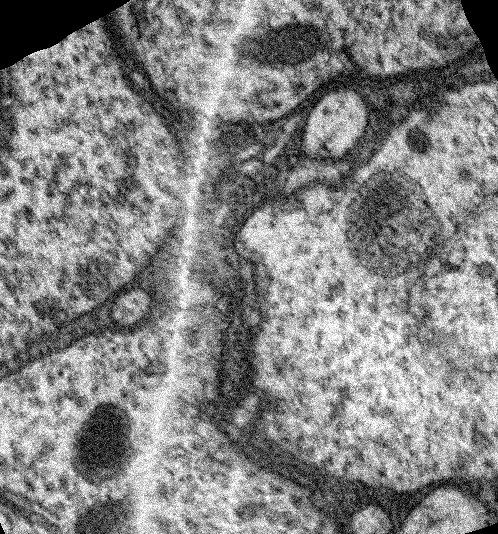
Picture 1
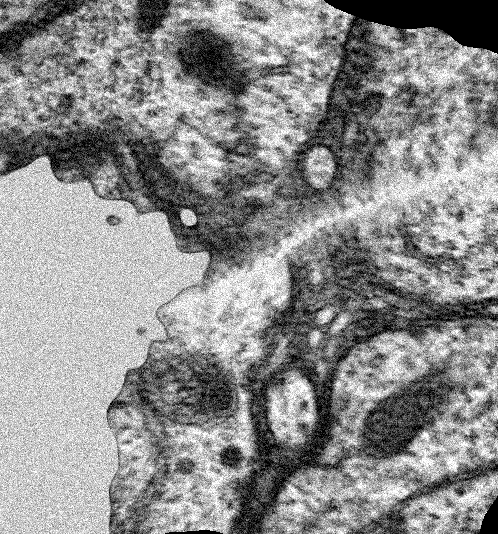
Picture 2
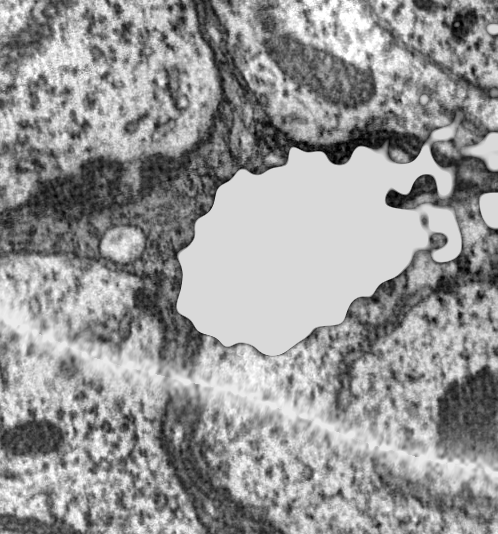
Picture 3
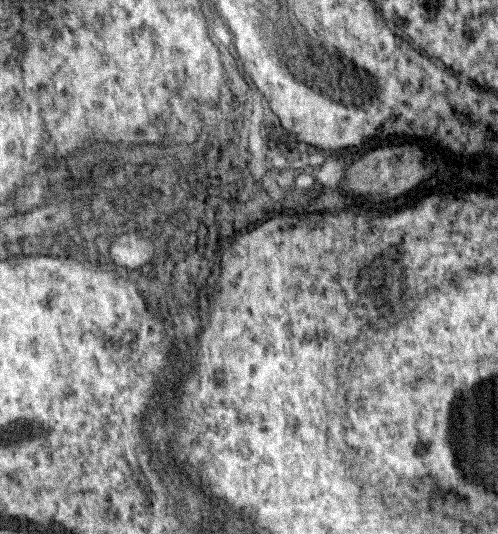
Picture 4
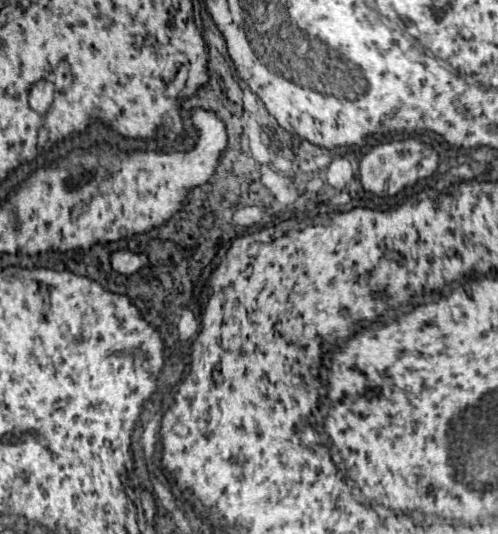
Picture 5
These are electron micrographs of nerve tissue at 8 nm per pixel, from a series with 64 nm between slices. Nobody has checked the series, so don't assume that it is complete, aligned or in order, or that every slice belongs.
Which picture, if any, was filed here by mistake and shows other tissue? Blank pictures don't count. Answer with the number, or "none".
none

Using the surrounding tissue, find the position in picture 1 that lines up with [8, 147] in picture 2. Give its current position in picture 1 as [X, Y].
[338, 527]

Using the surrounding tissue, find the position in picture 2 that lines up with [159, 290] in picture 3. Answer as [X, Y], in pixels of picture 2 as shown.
[255, 186]

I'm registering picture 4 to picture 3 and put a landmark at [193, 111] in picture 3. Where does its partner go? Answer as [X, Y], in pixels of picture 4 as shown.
[203, 114]

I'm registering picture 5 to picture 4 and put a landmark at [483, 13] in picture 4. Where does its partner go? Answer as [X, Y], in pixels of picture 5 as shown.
[492, 16]

